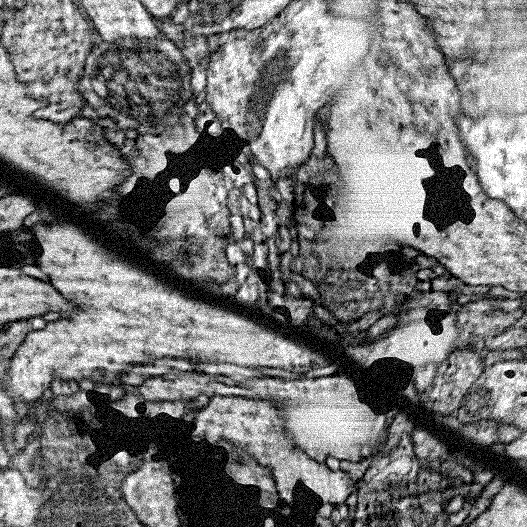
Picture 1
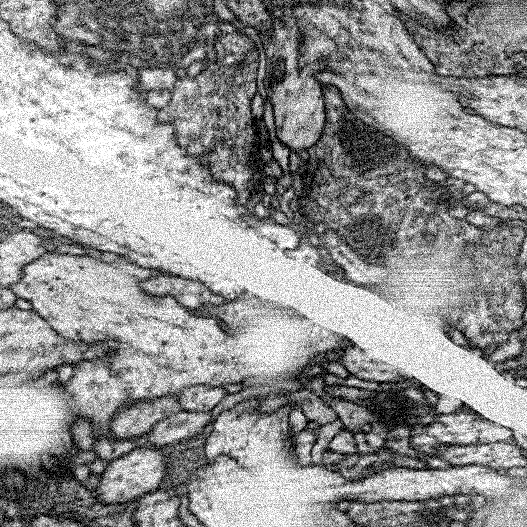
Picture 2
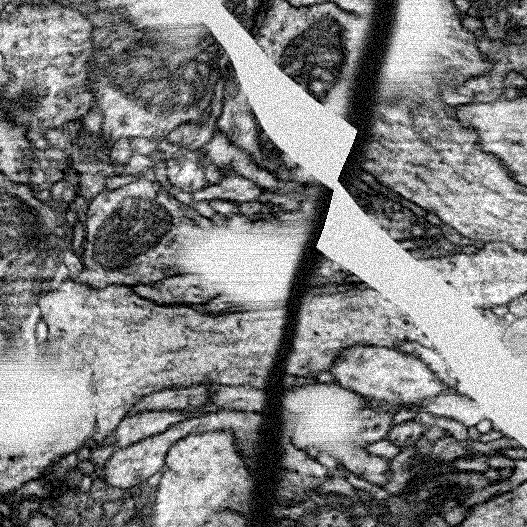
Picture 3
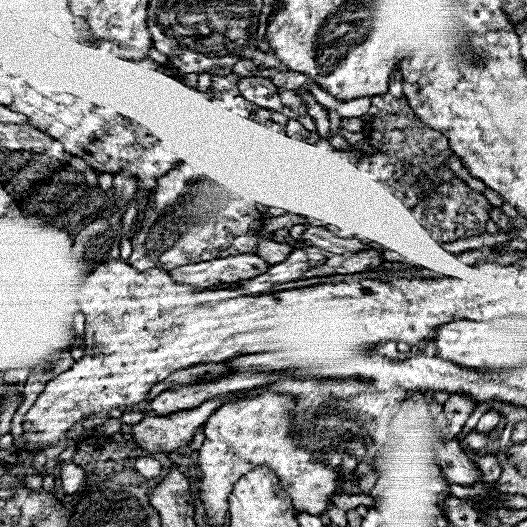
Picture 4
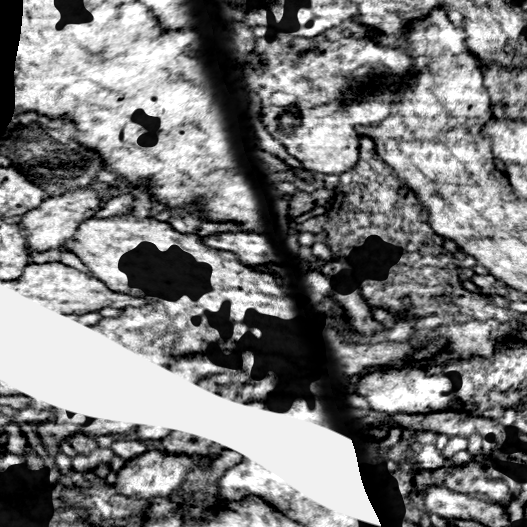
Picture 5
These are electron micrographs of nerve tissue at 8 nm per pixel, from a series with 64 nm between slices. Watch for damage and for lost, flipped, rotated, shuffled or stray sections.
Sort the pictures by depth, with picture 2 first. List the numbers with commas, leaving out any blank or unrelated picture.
2, 5, 1, 4, 3

